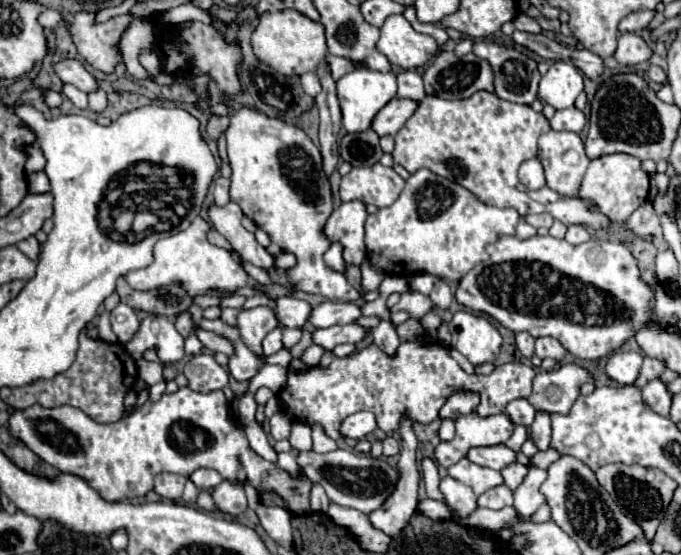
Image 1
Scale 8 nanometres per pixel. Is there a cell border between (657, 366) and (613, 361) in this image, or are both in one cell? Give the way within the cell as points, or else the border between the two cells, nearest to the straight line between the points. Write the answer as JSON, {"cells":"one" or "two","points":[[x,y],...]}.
{"cells":"two","points":[[632,385],[638,379],[643,364],[644,356]]}

